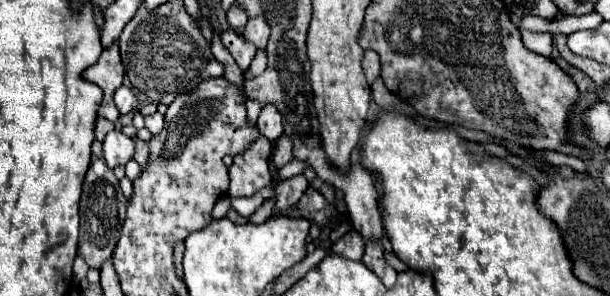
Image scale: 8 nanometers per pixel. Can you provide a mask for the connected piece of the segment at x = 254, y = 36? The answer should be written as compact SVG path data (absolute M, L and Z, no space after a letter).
M250 18L246 28L244 28L244 32L242 32L242 36L248 42L252 42L258 50L264 50L266 42L270 38L270 28L268 28L268 24L262 18Z

